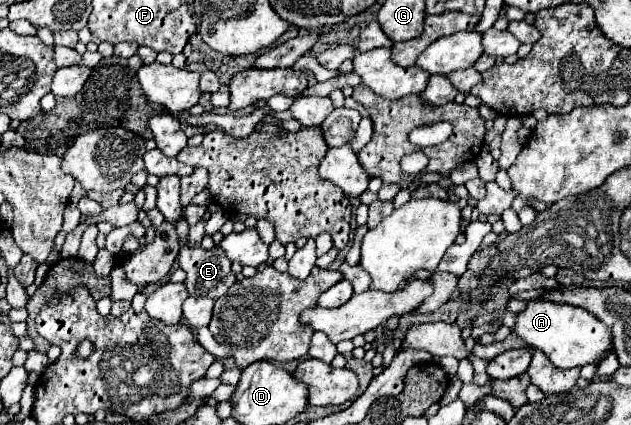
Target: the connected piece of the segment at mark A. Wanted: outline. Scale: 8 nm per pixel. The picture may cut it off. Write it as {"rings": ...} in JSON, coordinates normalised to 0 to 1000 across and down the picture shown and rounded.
{"rings":[[[840,706],[834,725],[818,744],[811,781],[830,800],[840,824],[859,824],[872,852],[891,871],[938,856],[948,842],[957,842],[964,814],[970,809],[967,776],[932,729],[865,706]]]}

